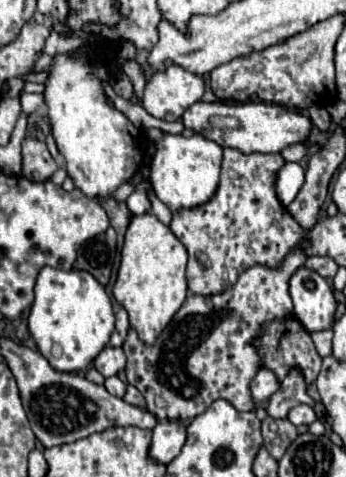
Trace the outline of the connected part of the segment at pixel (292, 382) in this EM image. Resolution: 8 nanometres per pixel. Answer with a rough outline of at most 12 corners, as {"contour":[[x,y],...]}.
{"contour":[[290,369],[268,399],[268,415],[286,419],[300,403],[312,405],[300,369]]}

